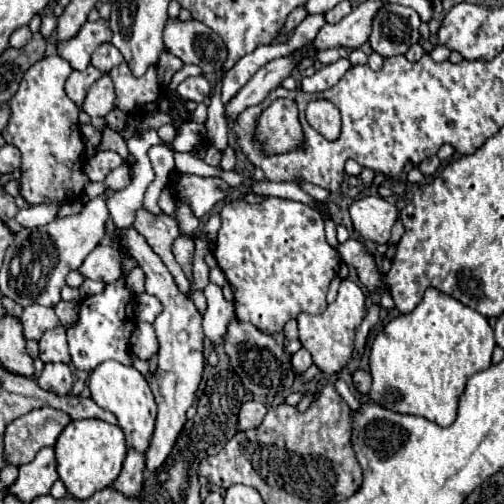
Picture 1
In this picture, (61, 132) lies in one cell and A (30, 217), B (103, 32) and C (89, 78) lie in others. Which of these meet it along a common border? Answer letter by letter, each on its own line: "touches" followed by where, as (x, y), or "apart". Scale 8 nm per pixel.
A: touches (46, 203)
B: touches (66, 60)
C: touches (66, 93)

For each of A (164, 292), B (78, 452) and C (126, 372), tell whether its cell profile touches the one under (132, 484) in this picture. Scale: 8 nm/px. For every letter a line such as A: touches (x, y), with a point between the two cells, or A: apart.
A: touches (144, 461)
B: touches (121, 467)
C: touches (136, 450)

